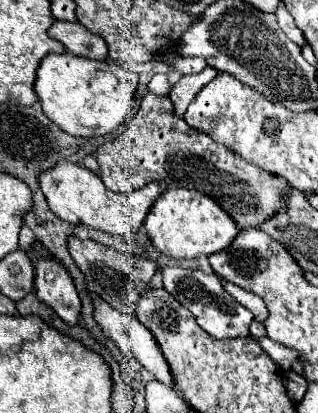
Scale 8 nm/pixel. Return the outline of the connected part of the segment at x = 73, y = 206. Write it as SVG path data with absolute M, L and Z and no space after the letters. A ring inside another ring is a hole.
M64 162L46 172L40 172L38 182L48 200L50 210L60 220L70 222L74 226L82 224L88 228L96 228L96 230L102 230L108 234L138 232L144 226L144 218L148 216L154 200L162 192L162 186L158 182L150 182L136 192L118 194L118 192L108 190L98 174L94 174L92 170L88 170L84 166L72 164L72 162Z

